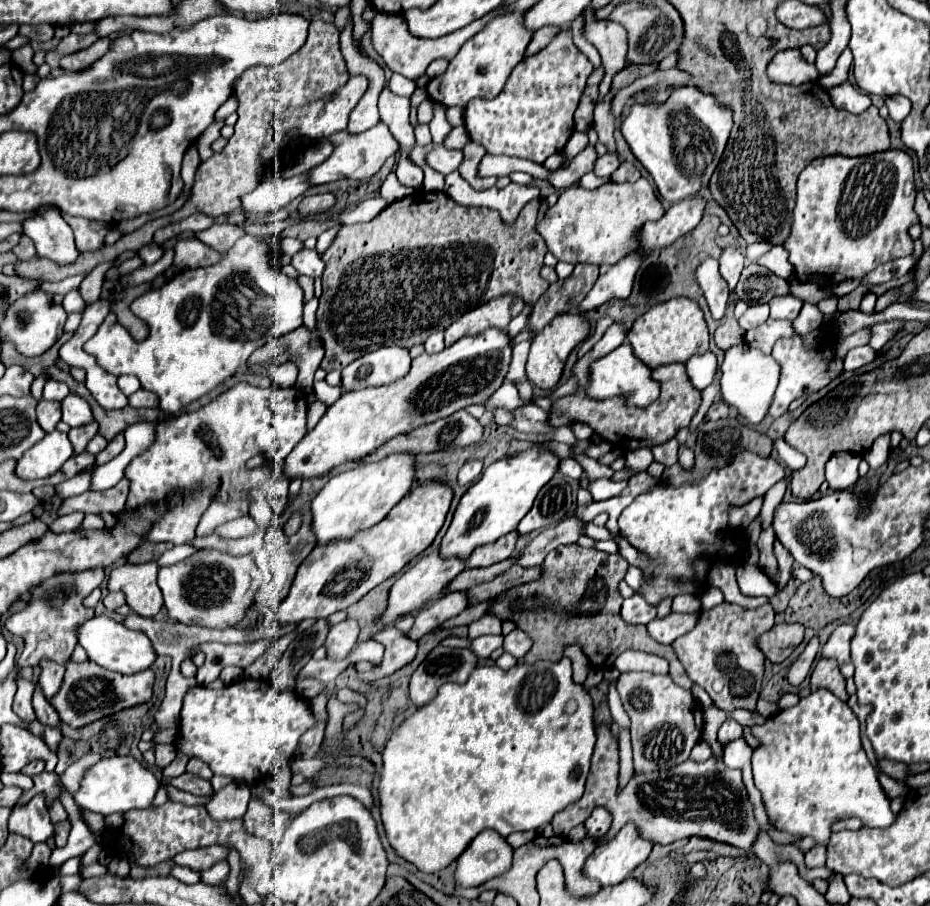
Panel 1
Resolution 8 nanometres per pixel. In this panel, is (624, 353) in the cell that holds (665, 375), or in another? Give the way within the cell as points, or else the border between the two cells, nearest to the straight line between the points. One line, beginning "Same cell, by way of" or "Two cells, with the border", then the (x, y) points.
Two cells, with the border (583, 392), (595, 400), (626, 396), (626, 403), (628, 405), (644, 408), (659, 399), (660, 384), (651, 378), (652, 371)

